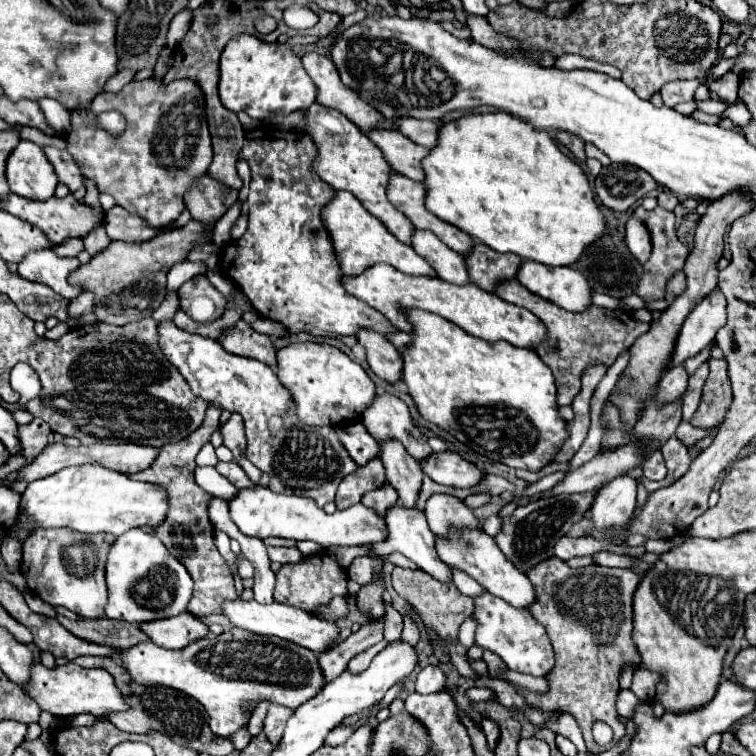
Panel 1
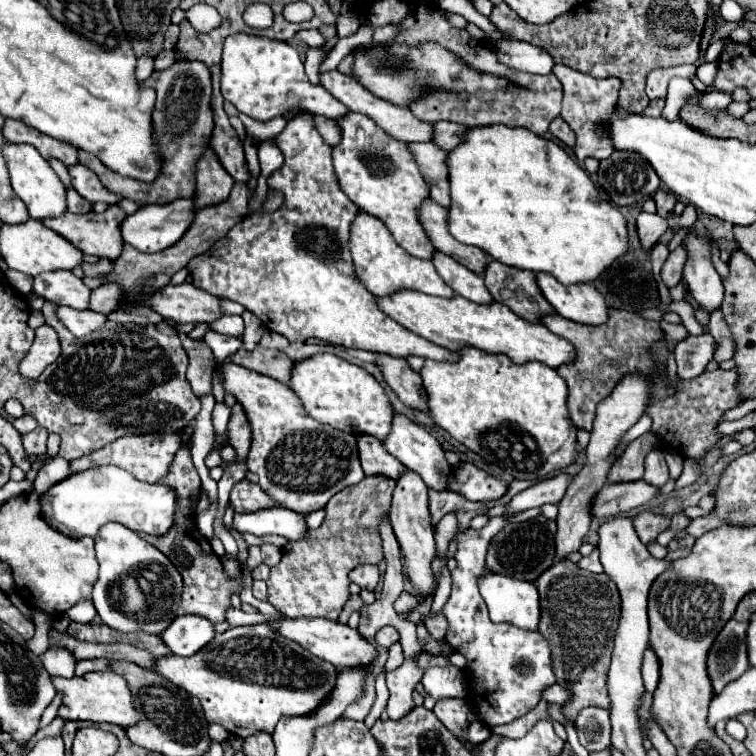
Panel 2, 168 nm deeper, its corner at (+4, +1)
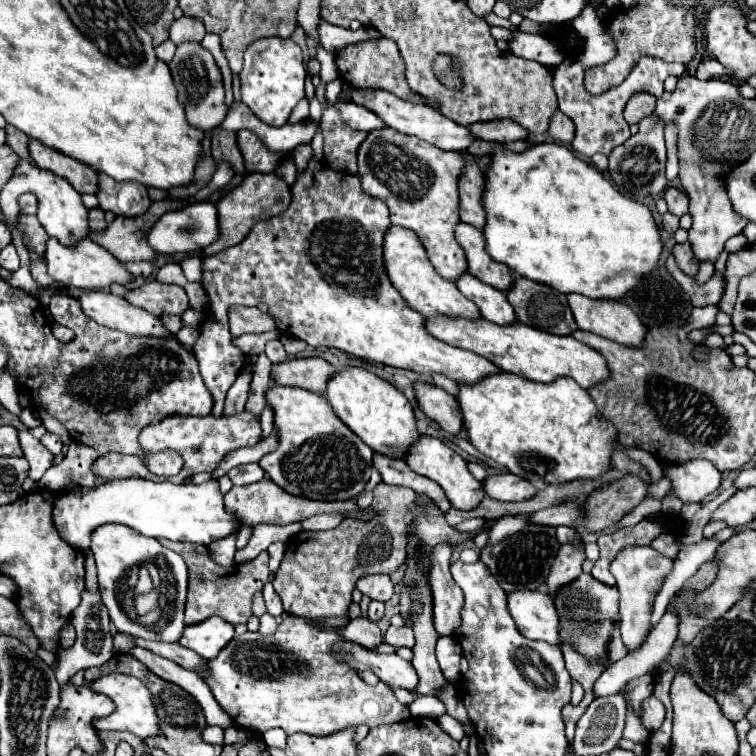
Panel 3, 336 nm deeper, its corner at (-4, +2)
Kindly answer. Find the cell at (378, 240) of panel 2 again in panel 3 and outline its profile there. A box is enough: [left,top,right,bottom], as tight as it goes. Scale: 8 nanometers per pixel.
[383,226,481,320]

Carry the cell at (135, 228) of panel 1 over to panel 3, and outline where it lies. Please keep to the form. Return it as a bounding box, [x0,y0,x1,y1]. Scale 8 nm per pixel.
[147,202,219,254]

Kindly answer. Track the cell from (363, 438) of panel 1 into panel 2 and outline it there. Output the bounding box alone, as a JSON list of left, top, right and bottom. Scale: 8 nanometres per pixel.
[357,435,405,479]

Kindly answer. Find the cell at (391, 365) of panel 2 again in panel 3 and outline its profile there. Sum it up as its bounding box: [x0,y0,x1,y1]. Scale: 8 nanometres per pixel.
[415,384,465,436]

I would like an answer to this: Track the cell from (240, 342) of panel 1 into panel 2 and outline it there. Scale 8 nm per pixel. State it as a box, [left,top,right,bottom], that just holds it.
[229,345,293,383]

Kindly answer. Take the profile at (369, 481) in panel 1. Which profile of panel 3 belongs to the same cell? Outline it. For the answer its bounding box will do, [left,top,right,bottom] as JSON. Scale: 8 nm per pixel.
[275,482,417,618]

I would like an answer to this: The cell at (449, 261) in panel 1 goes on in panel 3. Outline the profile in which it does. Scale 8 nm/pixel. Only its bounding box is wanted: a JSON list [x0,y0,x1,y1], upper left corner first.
[455,274,517,326]

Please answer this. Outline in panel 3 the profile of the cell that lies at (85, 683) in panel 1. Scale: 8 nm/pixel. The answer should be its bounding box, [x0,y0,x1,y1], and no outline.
[89,674,161,738]

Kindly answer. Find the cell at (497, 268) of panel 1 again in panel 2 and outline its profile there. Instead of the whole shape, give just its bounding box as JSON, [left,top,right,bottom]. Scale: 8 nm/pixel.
[483,259,553,323]

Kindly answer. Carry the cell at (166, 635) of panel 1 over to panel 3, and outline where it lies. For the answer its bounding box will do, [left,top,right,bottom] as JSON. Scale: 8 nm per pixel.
[179,618,235,660]

